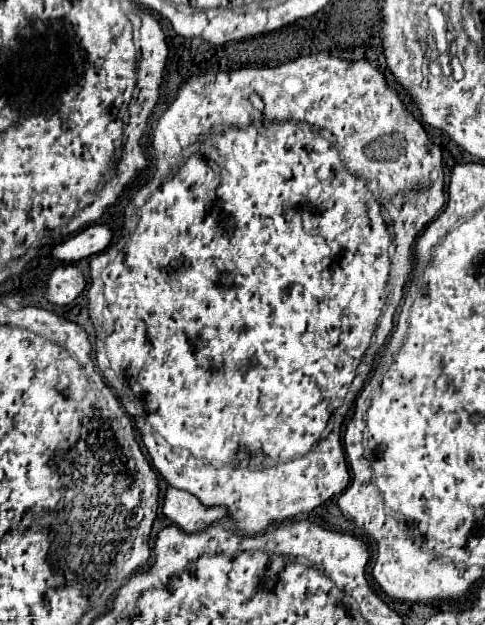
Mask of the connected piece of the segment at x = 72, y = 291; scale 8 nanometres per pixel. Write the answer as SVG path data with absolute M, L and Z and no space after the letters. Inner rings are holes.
M61 264L47 280L45 298L55 306L71 304L85 290L85 276L75 264Z

